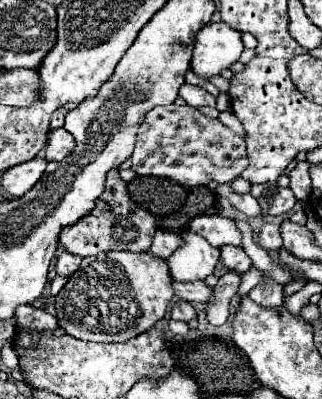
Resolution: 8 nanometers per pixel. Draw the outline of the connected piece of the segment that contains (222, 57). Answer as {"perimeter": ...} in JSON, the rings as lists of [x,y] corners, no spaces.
{"perimeter":[[[212,22],[206,24],[196,34],[194,56],[192,56],[192,70],[208,80],[210,76],[218,76],[220,70],[226,70],[234,64],[242,54],[242,34],[226,22]]]}

